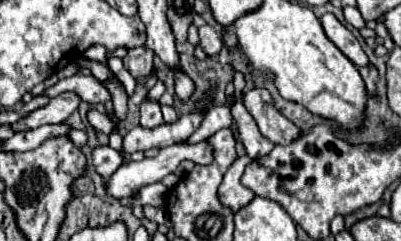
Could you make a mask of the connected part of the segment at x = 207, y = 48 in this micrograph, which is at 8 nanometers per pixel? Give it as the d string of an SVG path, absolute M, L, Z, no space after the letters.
M203 24L199 26L199 38L201 38L201 48L207 56L217 56L223 48L223 40L221 36L209 26L209 24Z

